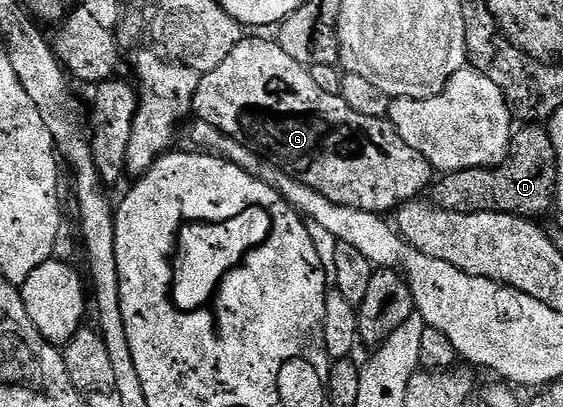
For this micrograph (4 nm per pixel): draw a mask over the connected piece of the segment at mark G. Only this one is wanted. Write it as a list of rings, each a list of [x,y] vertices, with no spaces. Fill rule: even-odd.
[[[243,38],[236,50],[232,50],[232,54],[216,66],[216,70],[205,73],[199,79],[198,89],[194,91],[193,115],[228,138],[249,145],[268,158],[274,167],[282,169],[304,186],[310,186],[316,194],[322,194],[336,206],[390,214],[403,204],[419,199],[423,195],[421,192],[426,187],[427,191],[432,184],[432,169],[424,154],[420,154],[420,150],[412,150],[412,146],[400,138],[389,119],[365,117],[352,110],[341,94],[334,93],[333,96],[325,92],[310,74],[309,67],[296,62],[273,39]]]

